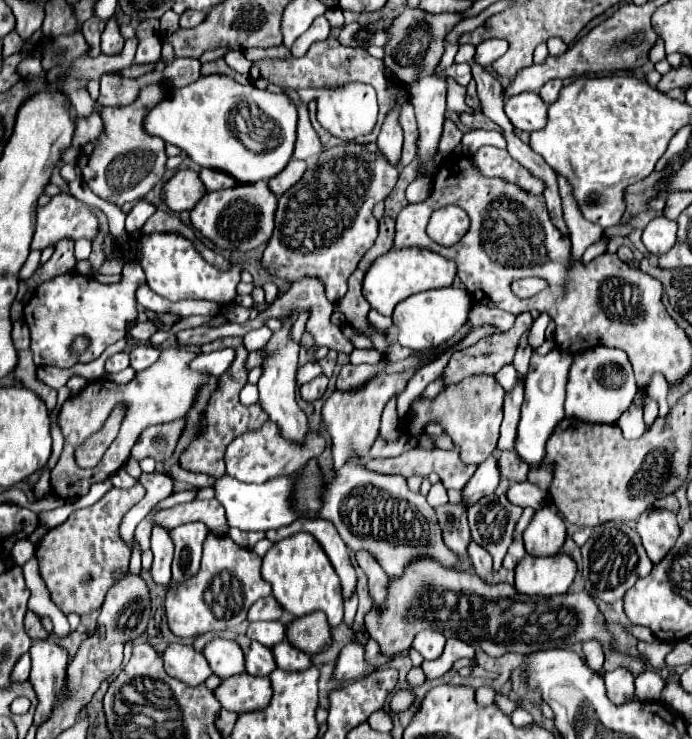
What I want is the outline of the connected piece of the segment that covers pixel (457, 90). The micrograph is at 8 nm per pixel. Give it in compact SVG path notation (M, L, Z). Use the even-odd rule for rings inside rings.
M447 79L448 109L456 113L467 112L472 114L472 110L465 103L466 87L458 85L453 79Z

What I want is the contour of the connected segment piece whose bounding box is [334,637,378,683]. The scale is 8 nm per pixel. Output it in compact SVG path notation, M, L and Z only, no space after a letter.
M352 637L350 643L344 645L344 649L338 655L334 677L342 683L342 681L352 681L352 679L370 675L374 671L378 671L378 667L366 661L366 643L358 643Z

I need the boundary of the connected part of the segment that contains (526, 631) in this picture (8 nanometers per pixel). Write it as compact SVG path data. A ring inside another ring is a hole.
M426 555L412 559L400 577L390 577L386 589L384 605L372 607L364 617L368 635L378 641L384 655L408 651L414 635L430 627L446 637L456 635L456 639L480 647L492 657L500 657L508 651L528 655L564 643L597 639L602 644L606 672L626 667L636 677L646 670L639 657L627 656L610 647L612 635L605 627L605 618L586 591L554 597L518 595L508 583L486 583L472 573L452 571Z

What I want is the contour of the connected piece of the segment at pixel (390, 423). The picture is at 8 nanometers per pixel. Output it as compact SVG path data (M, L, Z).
M392 397L382 413L382 423L380 423L380 435L386 441L396 441L400 439L398 433L398 415L396 415L396 397Z

